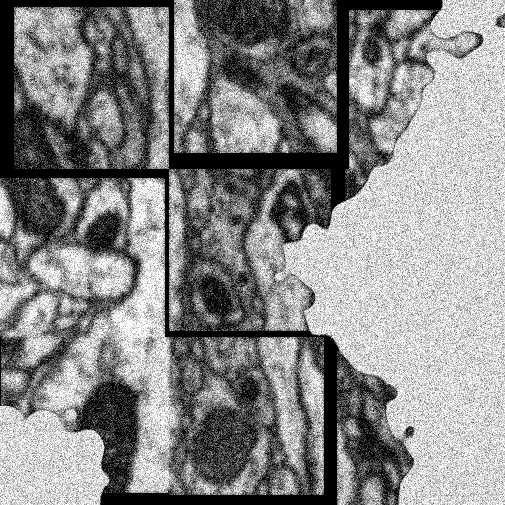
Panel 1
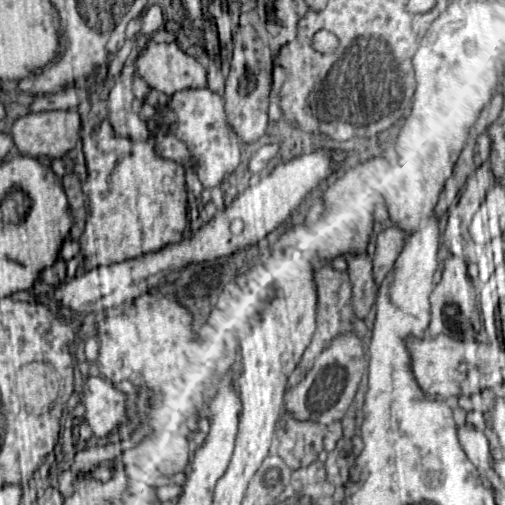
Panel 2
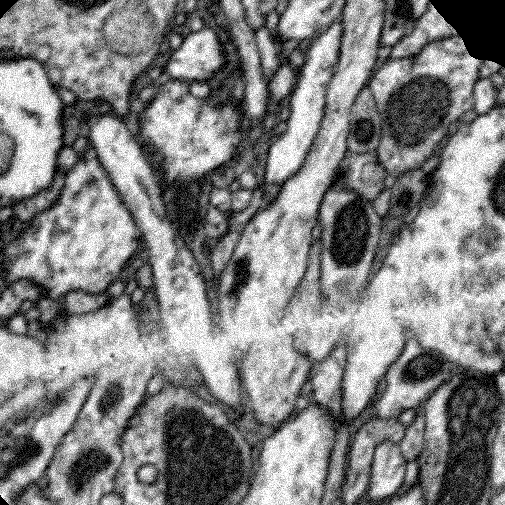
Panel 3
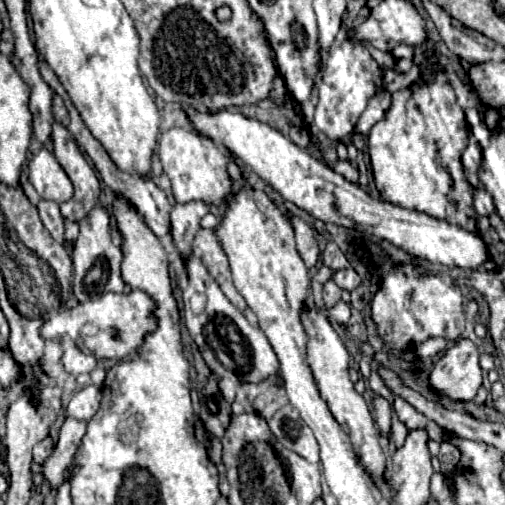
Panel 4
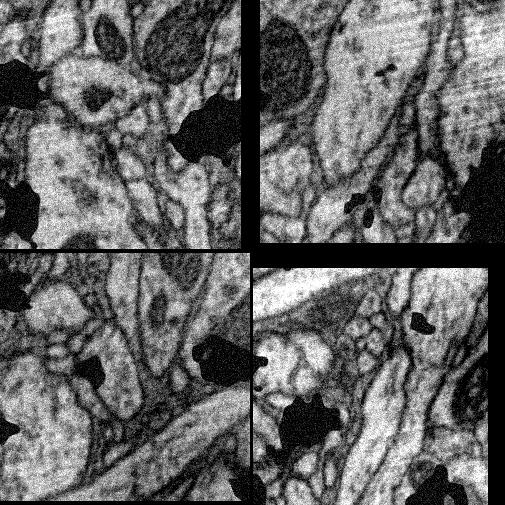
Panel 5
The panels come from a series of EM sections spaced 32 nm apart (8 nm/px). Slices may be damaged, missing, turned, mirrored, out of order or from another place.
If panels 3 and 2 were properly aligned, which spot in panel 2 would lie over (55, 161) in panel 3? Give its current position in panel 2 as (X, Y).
(65, 239)

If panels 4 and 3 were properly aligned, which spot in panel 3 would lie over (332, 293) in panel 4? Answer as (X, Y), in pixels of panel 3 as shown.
(239, 199)

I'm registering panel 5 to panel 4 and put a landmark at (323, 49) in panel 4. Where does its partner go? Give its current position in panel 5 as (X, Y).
(132, 331)

